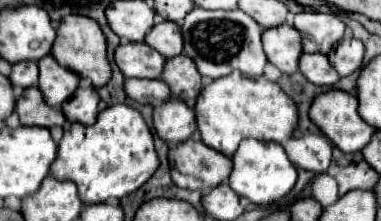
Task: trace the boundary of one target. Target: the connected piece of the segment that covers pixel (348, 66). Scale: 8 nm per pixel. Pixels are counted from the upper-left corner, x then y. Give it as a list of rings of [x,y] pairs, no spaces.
[[[351,36],[339,40],[337,46],[333,46],[333,52],[329,52],[329,60],[341,76],[349,76],[355,70],[359,70],[363,64],[363,56],[365,56],[365,44]]]

